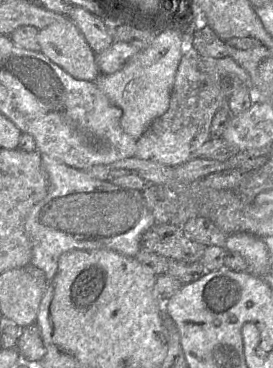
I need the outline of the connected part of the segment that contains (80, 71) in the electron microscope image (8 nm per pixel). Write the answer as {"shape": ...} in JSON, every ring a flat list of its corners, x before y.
{"shape":[[68,17,39,30,38,42,40,51,73,78,94,82,99,76,96,54]]}

